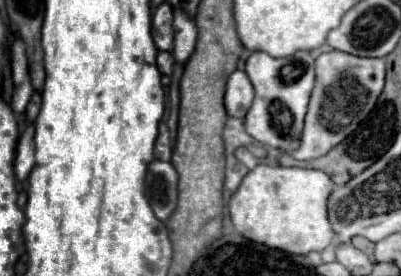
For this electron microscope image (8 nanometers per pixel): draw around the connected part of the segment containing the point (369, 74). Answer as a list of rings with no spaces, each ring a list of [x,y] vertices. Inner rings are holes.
[[[342,51],[322,53],[316,59],[316,85],[310,97],[300,147],[290,151],[290,155],[298,161],[310,161],[342,143],[374,109],[384,87],[384,67],[384,59],[364,59]],[[348,79],[354,79],[356,83],[350,85]]]

